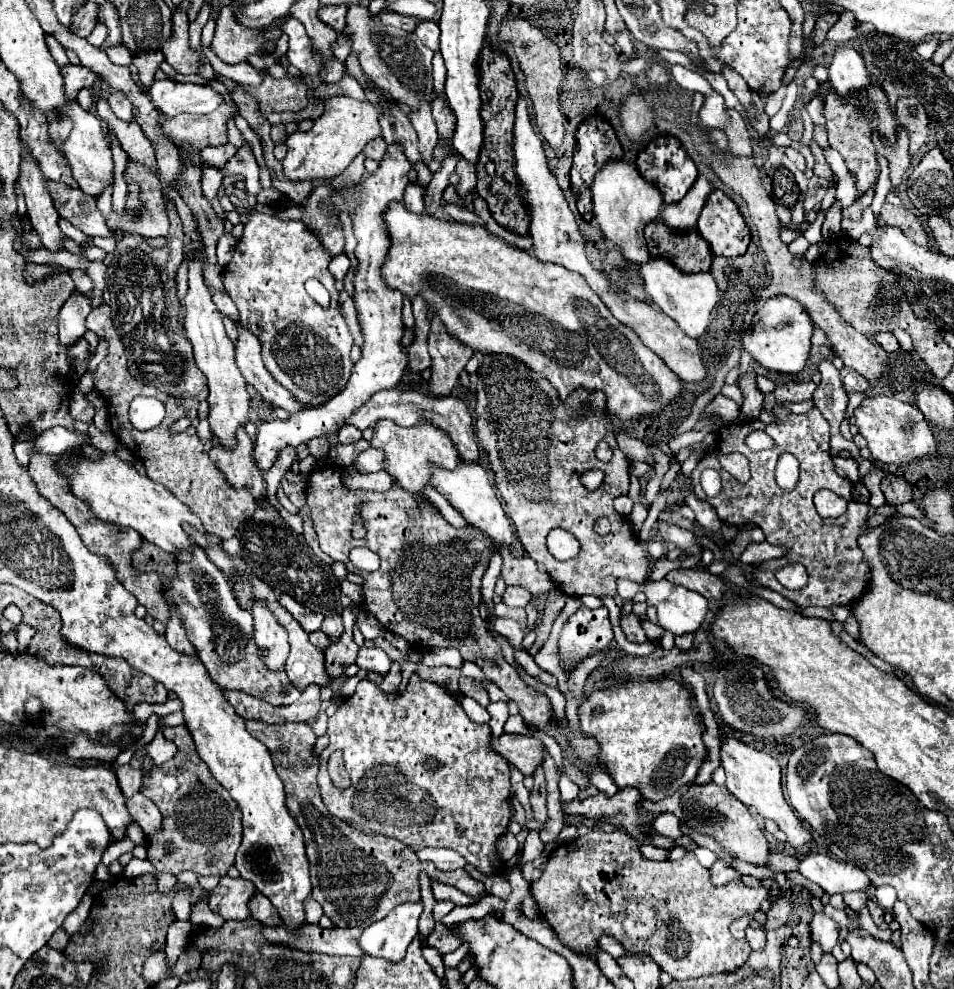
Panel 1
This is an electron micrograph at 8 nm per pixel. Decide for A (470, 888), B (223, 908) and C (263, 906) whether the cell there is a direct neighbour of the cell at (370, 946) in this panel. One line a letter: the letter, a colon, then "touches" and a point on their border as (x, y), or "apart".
A: touches (390, 911)
B: apart
C: apart

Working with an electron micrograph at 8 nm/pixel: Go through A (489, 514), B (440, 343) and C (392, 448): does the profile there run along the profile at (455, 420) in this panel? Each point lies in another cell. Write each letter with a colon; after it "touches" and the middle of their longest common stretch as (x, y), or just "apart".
A: touches (467, 460)
B: touches (439, 396)
C: touches (418, 424)

